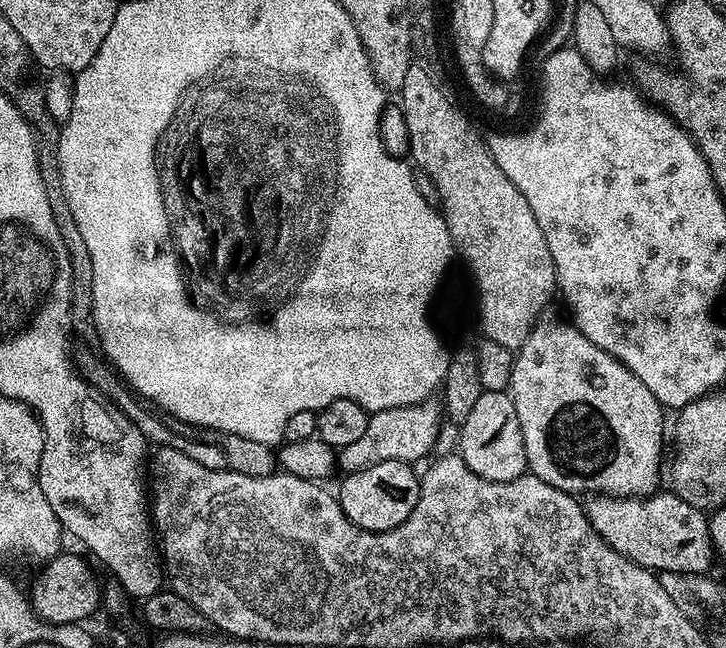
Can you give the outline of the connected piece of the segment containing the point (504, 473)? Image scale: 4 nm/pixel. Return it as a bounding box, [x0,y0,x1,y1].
[458,390,528,482]

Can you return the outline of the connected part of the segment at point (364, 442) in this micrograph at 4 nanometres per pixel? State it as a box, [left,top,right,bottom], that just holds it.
[339,399,442,474]

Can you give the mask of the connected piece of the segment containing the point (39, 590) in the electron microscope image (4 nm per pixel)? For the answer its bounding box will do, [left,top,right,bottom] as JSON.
[30,551,102,624]

